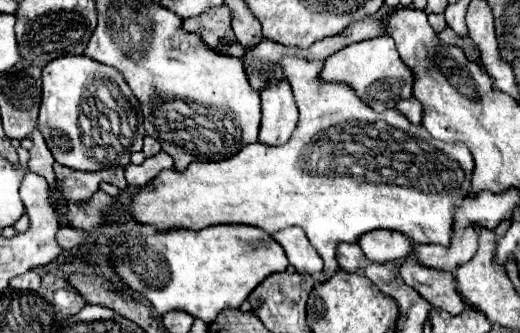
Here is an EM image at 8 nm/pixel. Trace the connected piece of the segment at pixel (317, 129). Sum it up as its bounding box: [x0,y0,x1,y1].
[130,56,474,280]

